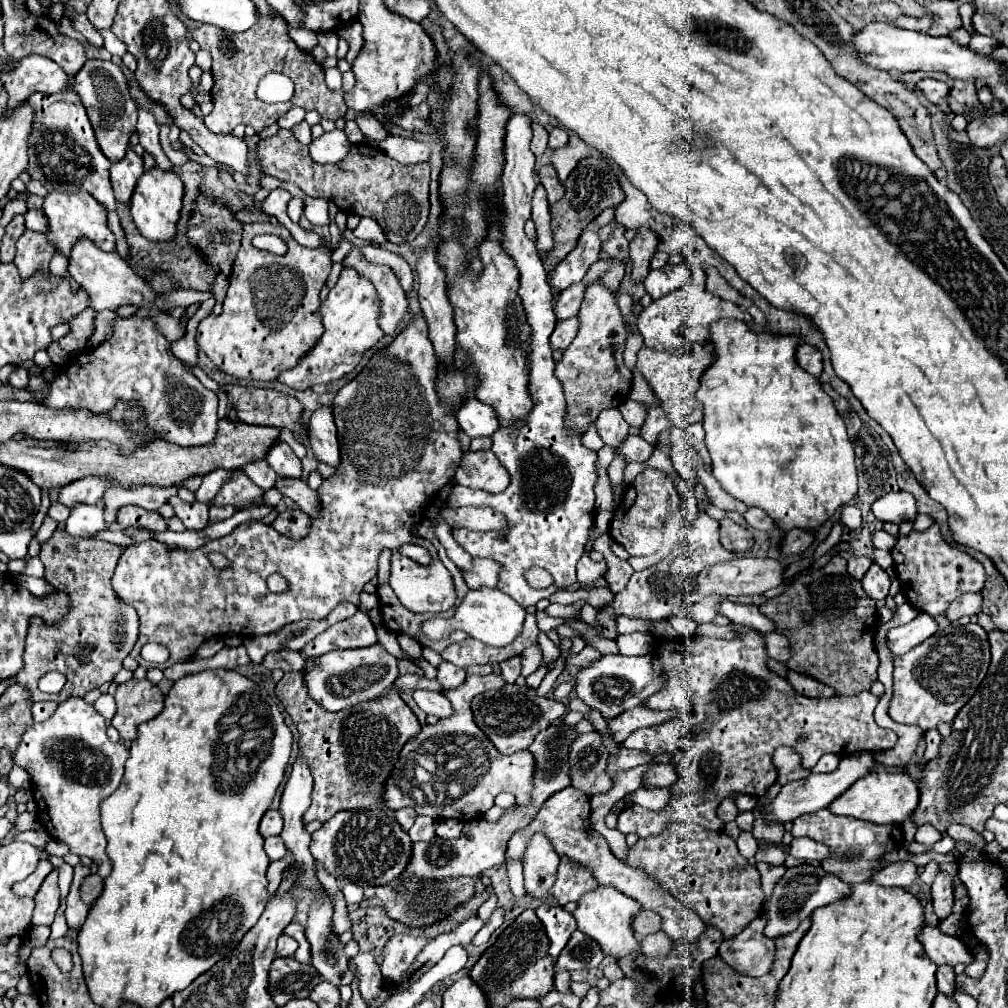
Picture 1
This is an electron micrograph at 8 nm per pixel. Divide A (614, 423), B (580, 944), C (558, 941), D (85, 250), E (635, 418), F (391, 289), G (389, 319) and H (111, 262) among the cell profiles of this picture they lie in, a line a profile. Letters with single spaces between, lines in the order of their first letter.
A
B
C
D H
E
F G

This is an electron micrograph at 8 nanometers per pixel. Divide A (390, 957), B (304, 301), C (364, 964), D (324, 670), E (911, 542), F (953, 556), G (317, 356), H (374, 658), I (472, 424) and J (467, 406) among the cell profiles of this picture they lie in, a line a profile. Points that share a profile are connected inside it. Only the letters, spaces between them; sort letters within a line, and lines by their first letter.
A
B
C
D H
E F
G
I J

